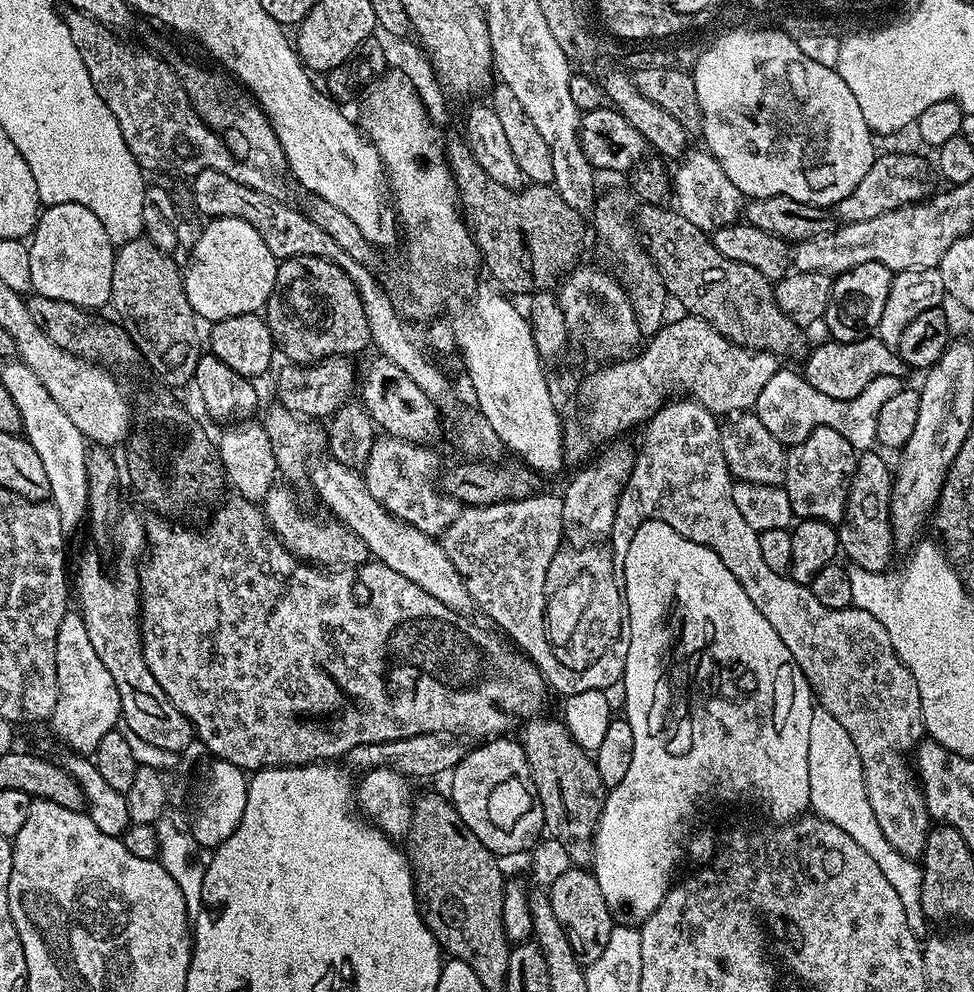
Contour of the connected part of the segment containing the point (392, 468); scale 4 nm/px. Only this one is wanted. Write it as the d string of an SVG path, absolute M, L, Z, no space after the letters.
M393 436L377 439L370 450L370 458L362 469L362 479L368 495L378 494L384 498L384 509L393 516L417 528L427 536L439 537L452 525L462 511L459 500L445 494L432 485L432 479L442 472L440 460L432 446L411 444L408 440L395 440Z

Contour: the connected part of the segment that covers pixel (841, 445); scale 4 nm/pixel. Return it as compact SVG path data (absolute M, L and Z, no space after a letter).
M816 428L802 442L791 445L787 449L785 458L784 493L790 498L790 506L797 517L806 520L824 520L833 526L839 525L844 517L844 507L848 501L848 481L851 480L856 469L857 451L838 434L838 430L829 428Z

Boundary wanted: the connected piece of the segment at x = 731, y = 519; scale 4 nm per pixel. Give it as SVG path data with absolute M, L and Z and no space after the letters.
M672 398L669 399L668 403L662 405L655 414L653 414L651 420L647 421L646 427L648 428L644 432L644 441L641 442L640 448L638 444L638 451L635 453L634 459L632 461L632 473L630 474L629 478L634 478L634 474L636 476L636 488L638 490L642 490L642 494L652 494L654 492L654 486L656 486L656 492L660 494L664 494L662 496L662 504L658 502L658 504L654 504L654 506L658 506L658 510L660 510L660 506L662 506L662 514L664 517L661 518L662 522L666 522L666 526L674 526L674 530L678 530L678 534L682 534L682 538L690 538L690 542L698 542L698 546L706 546L710 550L714 550L714 554L718 554L718 558L722 558L722 562L726 566L726 570L730 570L730 574L734 574L734 578L738 578L738 586L742 586L742 590L746 590L746 594L750 597L750 602L754 602L754 606L758 606L758 610L762 614L762 618L766 618L766 622L770 622L770 626L774 626L775 632L778 633L778 638L782 638L782 642L786 642L786 650L790 650L790 654L794 658L794 662L798 662L798 666L802 670L802 674L808 680L808 685L812 687L812 694L813 697L818 701L819 707L824 708L830 714L834 714L834 718L838 718L838 722L842 722L842 727L845 728L846 734L850 734L850 742L854 742L854 750L858 750L858 758L862 762L862 770L864 771L864 781L866 782L866 794L870 798L870 810L874 810L874 818L878 818L878 827L882 829L882 834L886 834L886 842L890 842L890 846L896 852L899 852L902 856L907 856L909 858L920 858L924 855L924 847L926 846L926 838L928 837L930 831L930 817L928 811L926 810L926 802L924 801L924 792L920 788L920 781L916 779L916 773L910 767L910 753L915 749L916 745L920 743L921 740L925 739L926 733L924 730L924 715L922 714L922 702L920 701L920 695L918 694L918 682L914 682L914 676L910 674L910 670L904 665L902 662L902 658L898 658L898 654L894 650L894 646L890 642L890 634L886 634L886 626L882 626L882 622L878 622L878 618L874 618L874 614L870 614L866 610L862 610L861 608L843 608L842 610L830 610L826 606L822 606L822 602L818 602L818 598L814 598L814 594L812 593L811 587L806 584L800 584L797 580L793 580L791 575L782 574L782 573L775 573L766 566L765 560L762 559L761 551L759 550L759 538L758 534L753 530L750 526L746 526L746 518L742 518L742 514L738 511L738 506L734 506L734 494L732 493L732 485L734 483L734 479L731 473L728 471L727 464L723 458L722 446L720 445L720 432L721 432L721 425L719 423L716 424L717 417L711 412L710 410L706 410L706 406L702 406L699 404L697 400L691 398Z

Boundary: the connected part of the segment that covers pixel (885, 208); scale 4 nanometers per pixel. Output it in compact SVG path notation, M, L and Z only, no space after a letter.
M892 152L889 156L877 155L876 160L866 170L866 175L842 202L834 205L834 212L845 224L867 222L870 218L878 218L878 214L901 208L907 204L915 204L927 197L928 164L920 156L911 156L908 152Z

